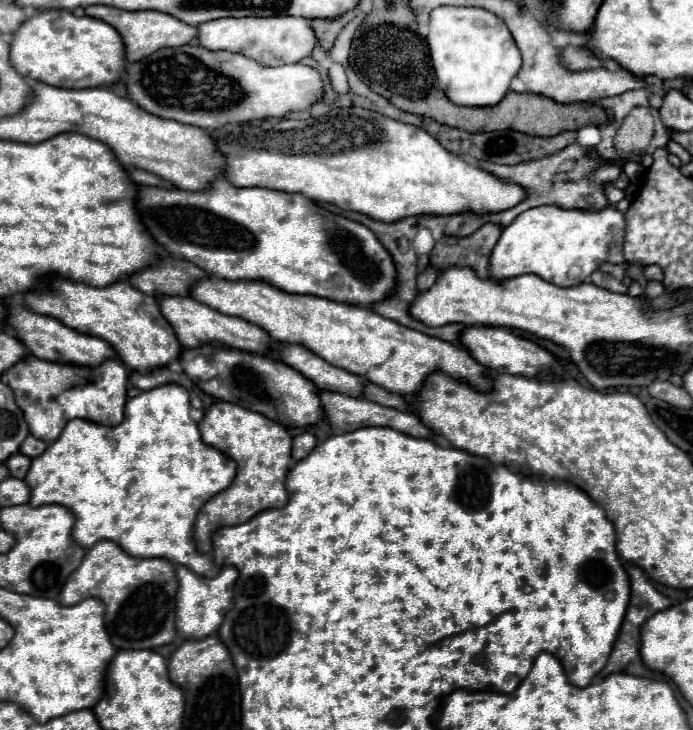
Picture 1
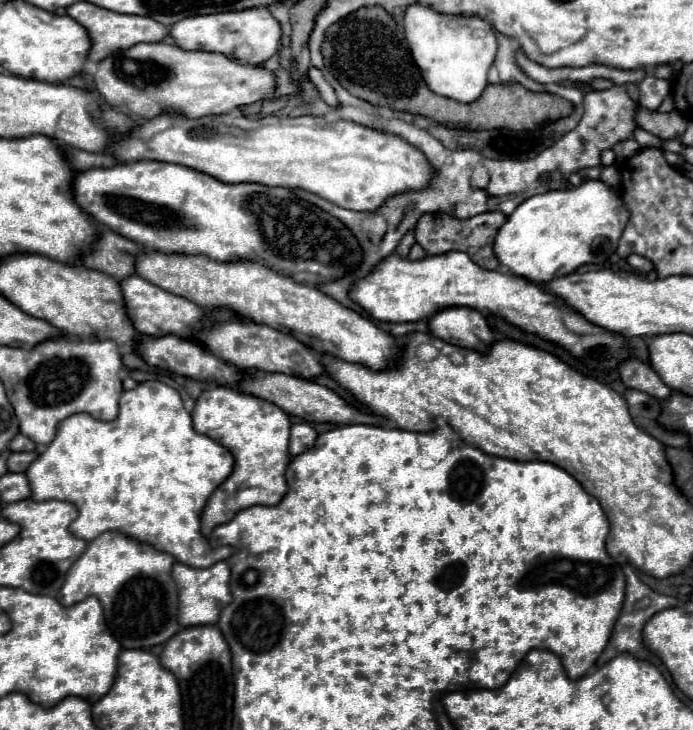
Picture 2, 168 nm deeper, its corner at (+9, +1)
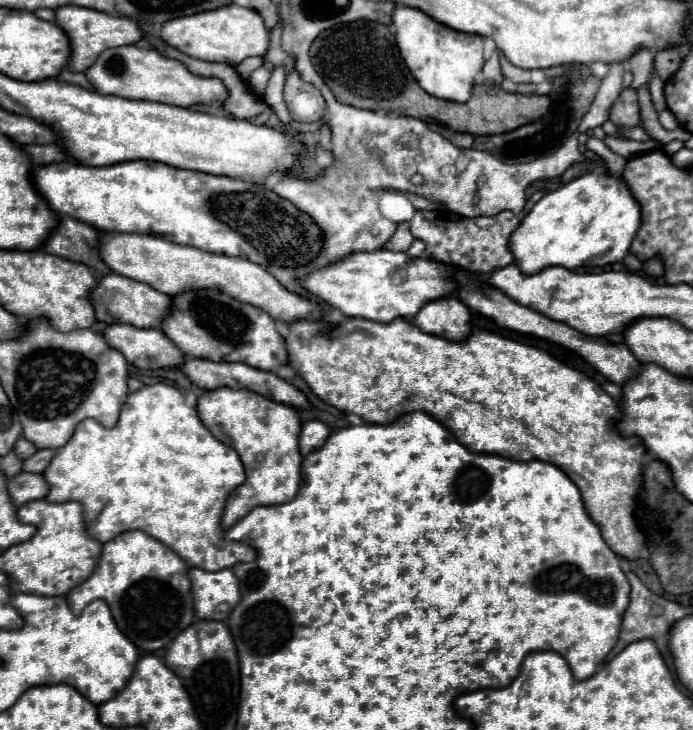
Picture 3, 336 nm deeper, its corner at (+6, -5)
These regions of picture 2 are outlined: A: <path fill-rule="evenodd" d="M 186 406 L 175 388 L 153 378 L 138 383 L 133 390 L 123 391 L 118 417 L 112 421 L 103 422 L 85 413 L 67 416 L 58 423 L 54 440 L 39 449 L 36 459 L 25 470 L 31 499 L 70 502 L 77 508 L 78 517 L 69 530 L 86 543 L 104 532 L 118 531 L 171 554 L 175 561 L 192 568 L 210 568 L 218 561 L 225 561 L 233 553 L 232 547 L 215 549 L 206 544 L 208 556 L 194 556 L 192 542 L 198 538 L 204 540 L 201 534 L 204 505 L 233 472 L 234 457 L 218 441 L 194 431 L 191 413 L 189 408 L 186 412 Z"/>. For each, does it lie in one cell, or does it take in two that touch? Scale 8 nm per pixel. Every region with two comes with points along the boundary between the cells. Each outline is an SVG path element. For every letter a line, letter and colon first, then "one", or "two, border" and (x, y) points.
A: one

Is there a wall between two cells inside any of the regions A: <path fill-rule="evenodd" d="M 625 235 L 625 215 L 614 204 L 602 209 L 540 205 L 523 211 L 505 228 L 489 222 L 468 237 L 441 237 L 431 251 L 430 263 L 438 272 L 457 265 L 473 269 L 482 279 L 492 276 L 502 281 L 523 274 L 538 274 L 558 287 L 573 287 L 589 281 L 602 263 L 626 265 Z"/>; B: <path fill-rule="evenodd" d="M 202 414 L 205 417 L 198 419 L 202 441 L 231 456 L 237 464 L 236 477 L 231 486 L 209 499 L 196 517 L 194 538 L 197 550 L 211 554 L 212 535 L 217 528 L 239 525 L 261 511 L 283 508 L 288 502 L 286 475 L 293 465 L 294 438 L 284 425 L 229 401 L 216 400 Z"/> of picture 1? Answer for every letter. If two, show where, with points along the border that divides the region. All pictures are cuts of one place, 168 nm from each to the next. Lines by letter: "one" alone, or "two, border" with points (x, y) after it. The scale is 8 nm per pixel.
A: two, border (503, 228), (490, 253), (490, 275)
B: one

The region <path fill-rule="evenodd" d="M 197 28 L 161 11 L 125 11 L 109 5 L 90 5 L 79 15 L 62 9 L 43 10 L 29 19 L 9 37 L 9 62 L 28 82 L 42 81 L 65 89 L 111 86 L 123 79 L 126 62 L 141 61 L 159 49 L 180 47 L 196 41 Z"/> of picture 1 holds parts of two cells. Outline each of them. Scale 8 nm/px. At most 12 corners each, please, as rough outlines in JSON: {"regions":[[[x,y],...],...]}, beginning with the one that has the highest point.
{"regions":[[[97,4],[82,13],[116,29],[126,62],[193,43],[196,26],[161,11]],[[48,9],[9,37],[30,83],[123,79],[125,45],[100,19]]]}

